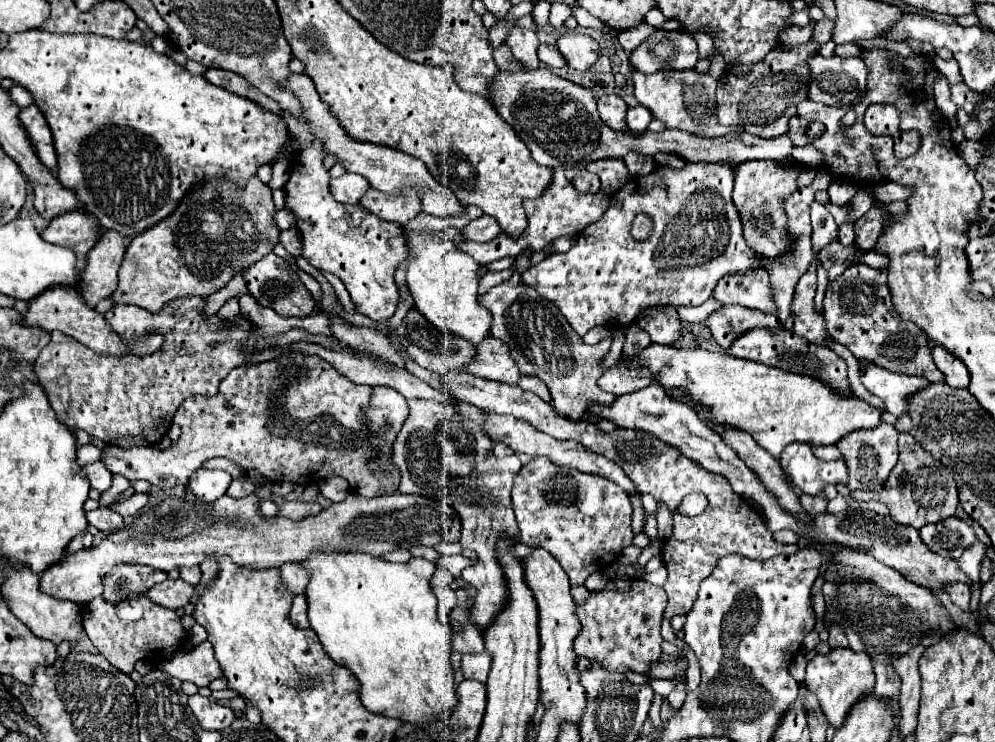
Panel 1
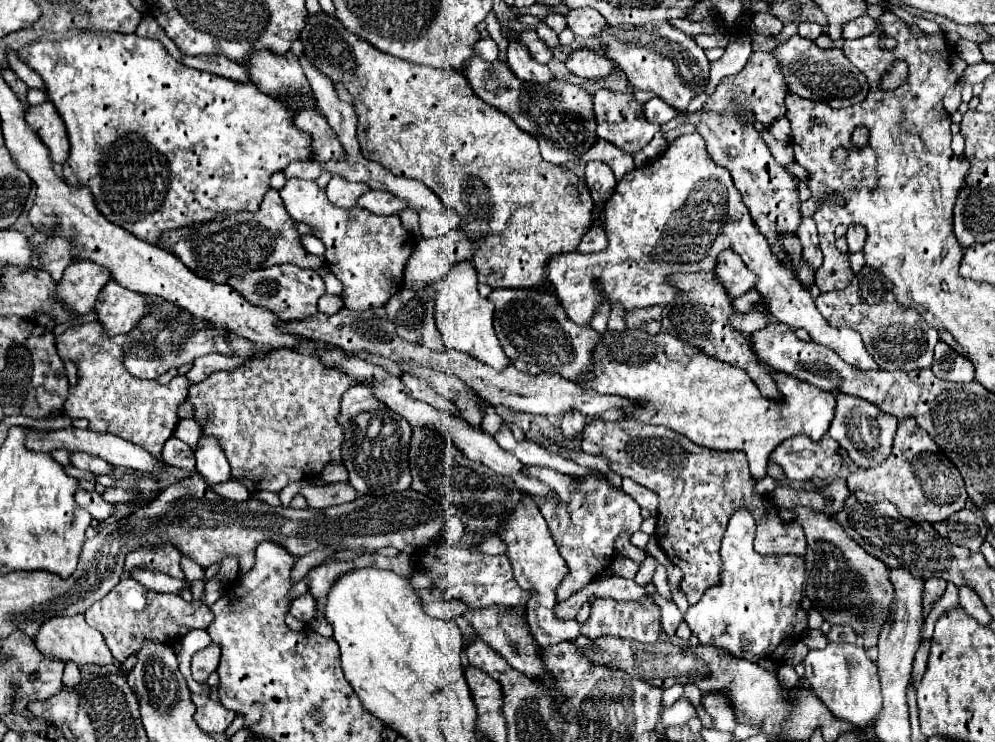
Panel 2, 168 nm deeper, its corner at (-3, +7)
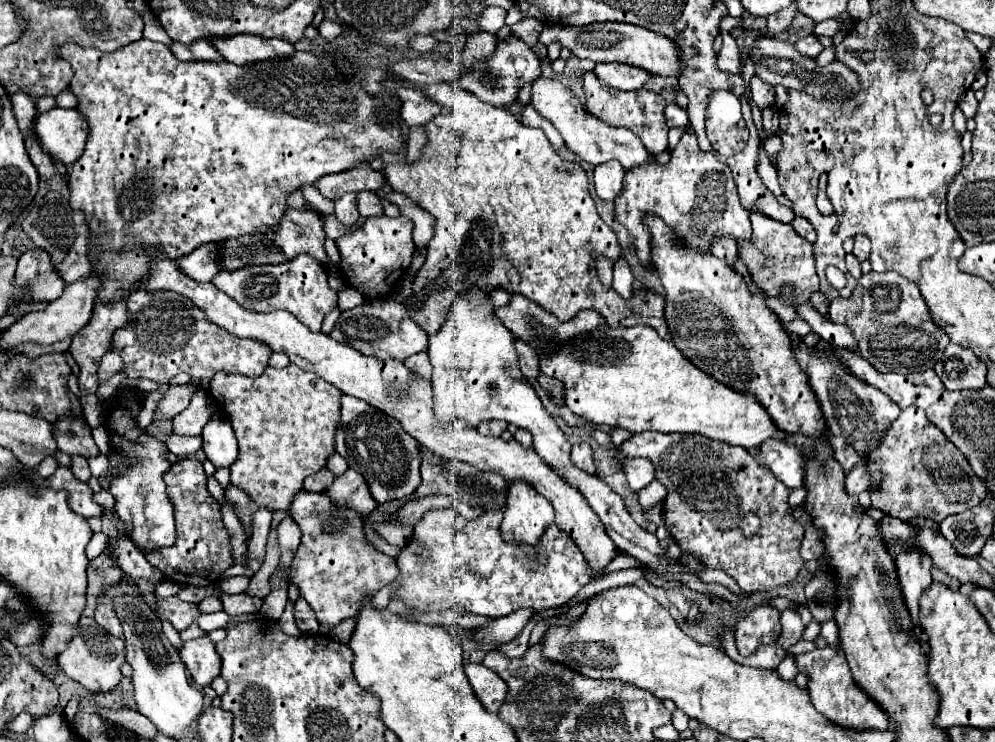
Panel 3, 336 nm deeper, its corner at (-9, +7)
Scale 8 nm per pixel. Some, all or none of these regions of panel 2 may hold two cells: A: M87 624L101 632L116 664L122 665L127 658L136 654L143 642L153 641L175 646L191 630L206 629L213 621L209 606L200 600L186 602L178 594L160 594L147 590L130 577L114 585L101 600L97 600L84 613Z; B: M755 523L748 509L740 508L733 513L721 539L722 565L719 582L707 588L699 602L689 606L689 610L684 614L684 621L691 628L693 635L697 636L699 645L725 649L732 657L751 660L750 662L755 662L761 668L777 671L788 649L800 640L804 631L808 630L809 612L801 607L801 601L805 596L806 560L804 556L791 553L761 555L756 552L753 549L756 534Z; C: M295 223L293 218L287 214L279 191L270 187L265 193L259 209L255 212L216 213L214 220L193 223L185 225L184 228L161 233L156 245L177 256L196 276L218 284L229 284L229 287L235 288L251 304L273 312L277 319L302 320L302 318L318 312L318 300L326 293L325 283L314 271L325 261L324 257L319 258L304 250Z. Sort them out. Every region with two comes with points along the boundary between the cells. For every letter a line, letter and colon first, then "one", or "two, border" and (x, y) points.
A: one
B: one
C: two, border (313, 269), (290, 262), (276, 263), (240, 275), (232, 275), (226, 282)

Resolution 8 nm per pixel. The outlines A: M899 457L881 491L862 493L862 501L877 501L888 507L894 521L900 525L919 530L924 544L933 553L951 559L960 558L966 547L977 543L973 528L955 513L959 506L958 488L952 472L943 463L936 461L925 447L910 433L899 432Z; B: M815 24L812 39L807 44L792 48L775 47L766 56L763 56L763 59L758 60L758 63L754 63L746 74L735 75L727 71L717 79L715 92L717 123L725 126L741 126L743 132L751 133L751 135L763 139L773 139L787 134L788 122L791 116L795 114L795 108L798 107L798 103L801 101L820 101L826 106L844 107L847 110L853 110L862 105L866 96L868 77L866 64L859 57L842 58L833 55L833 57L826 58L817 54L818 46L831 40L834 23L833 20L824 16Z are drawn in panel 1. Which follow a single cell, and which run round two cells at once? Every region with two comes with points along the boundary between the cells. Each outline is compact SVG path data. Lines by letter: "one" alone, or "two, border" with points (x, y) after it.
A: two, border (954, 516), (952, 515), (939, 522), (929, 523), (919, 530)
B: two, border (817, 54), (811, 55), (805, 61), (807, 70), (807, 99)

